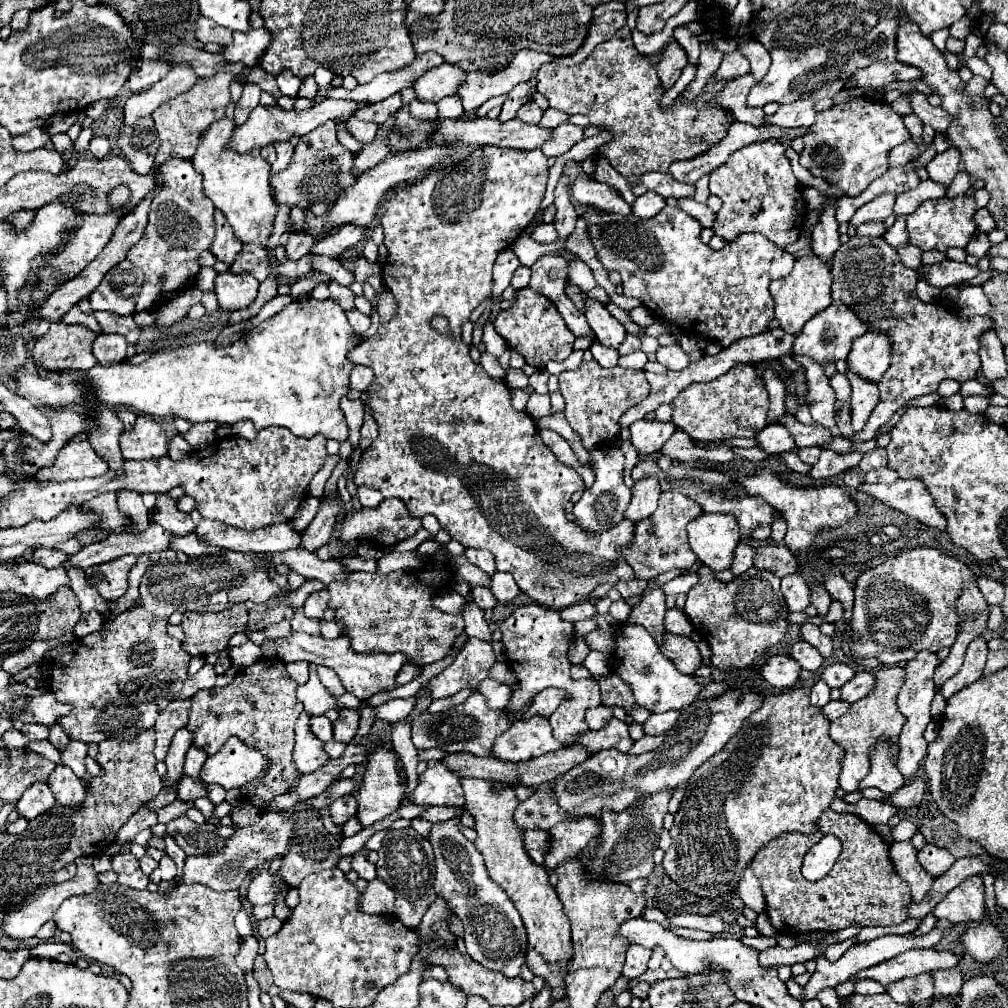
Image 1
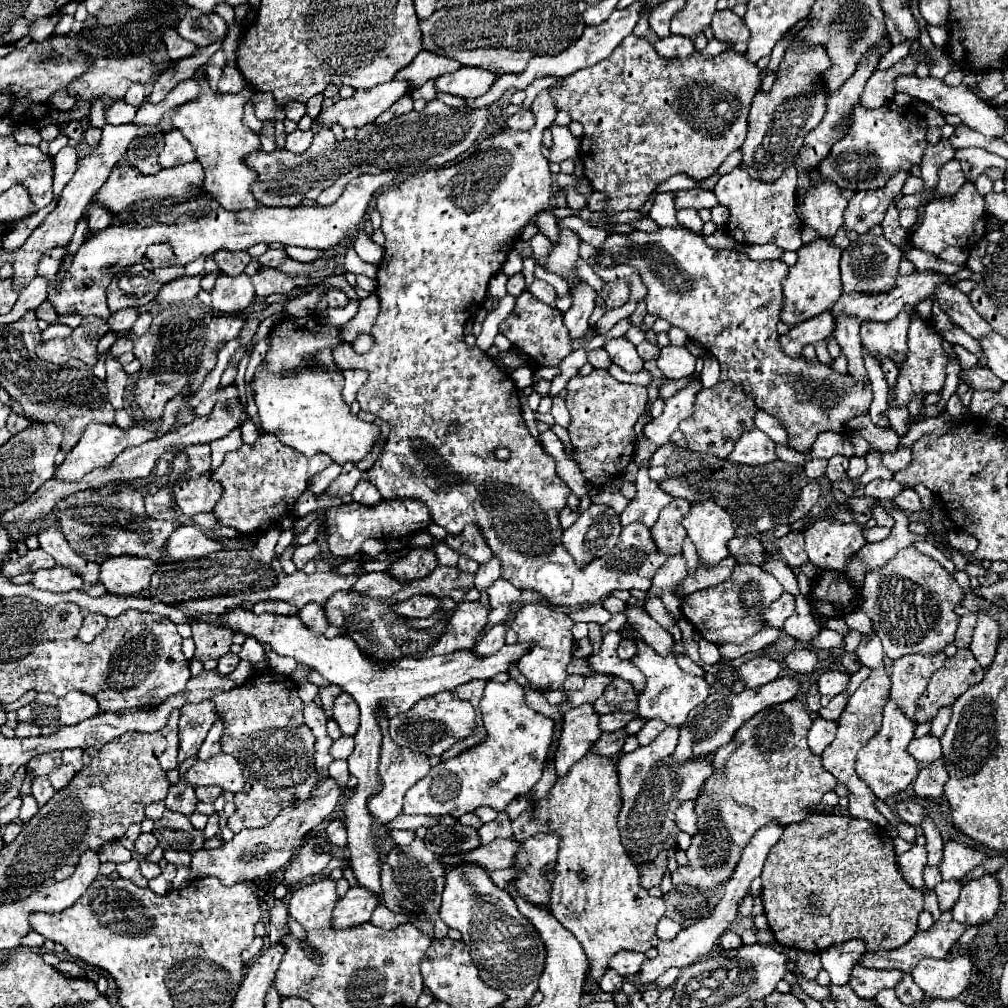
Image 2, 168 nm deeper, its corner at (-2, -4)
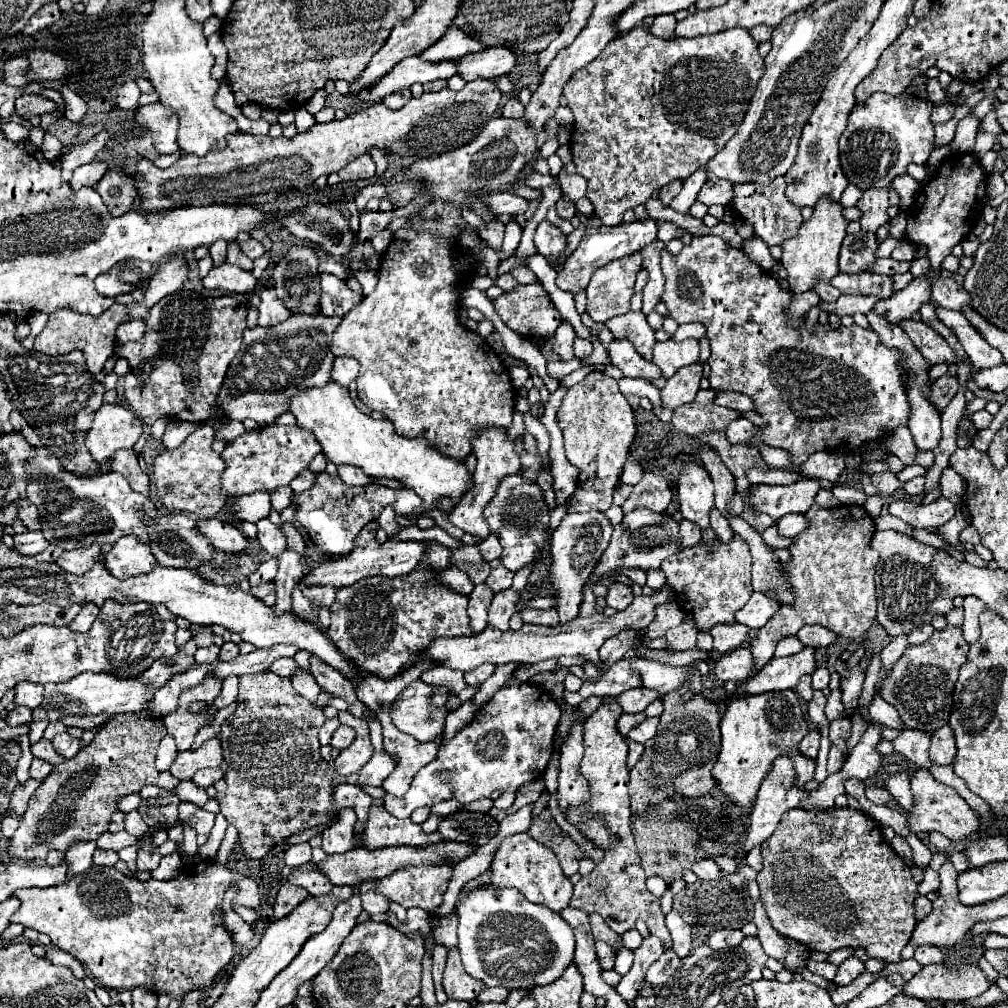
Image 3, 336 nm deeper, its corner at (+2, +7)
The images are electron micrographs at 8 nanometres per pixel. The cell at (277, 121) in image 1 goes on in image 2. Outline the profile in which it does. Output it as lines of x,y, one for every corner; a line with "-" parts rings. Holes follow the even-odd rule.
388,81
382,83
370,91
356,91
350,99
340,99
328,109
324,109
314,123
320,125
342,125
348,127
362,127
366,123
372,123
380,113
384,113
394,101
398,101
402,95
408,93
410,83
402,81

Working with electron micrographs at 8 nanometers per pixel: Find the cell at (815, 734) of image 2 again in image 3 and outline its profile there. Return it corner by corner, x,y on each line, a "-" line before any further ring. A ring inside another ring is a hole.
810,730
808,736
802,738
798,750
800,750
802,756
806,756
810,760
816,760
816,756
818,756
818,744
820,744
820,732
818,730

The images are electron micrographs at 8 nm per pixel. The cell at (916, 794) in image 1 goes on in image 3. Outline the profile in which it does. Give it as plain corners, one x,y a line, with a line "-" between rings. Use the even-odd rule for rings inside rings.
942,726
934,736
930,744
930,758
936,764
952,764
956,758
956,738
950,726

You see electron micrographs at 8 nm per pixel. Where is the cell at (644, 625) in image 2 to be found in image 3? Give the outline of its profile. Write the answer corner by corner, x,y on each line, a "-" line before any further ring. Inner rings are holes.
610,582
608,584
608,600
606,604
616,608
616,610
624,610
630,606
630,602
634,600
634,594
632,594
632,588
626,586
626,584
620,584
620,582

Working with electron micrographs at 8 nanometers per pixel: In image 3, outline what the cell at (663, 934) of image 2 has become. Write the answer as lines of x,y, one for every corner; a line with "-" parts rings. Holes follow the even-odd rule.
672,910
672,912
666,916
666,926
668,926
668,930
670,930
670,934
672,934
672,940
674,940
672,950
674,950
680,958
690,956
692,944
694,944
694,936
692,936
690,924
686,924
686,922
682,920
682,916
680,916
676,910

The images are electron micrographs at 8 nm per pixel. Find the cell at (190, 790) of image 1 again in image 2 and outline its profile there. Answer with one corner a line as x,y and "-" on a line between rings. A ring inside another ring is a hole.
210,785
210,787
196,787
196,797
198,797
198,801
204,801
204,803
214,803
220,793
222,793
222,789
214,787
214,785

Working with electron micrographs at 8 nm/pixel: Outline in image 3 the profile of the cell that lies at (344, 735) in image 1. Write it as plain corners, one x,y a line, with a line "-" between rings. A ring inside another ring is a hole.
310,656
310,672
314,674
314,678
322,690
326,690
338,698
344,698
350,704
356,700
352,682
346,676
342,676
338,670
330,668
330,664
326,664
318,656

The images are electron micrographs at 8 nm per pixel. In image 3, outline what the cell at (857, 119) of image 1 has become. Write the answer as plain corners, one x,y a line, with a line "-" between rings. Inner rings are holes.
872,94
864,104
854,106
840,138
840,160
848,182
860,190
886,188
896,176
906,174
908,164
926,164
934,150
934,124
930,122
932,108
932,102
910,94

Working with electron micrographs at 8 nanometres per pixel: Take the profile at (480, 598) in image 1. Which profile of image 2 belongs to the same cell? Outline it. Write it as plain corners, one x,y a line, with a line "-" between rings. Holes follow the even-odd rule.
496,557
490,559
490,563
484,563
480,565
478,573
476,573
476,579
474,579
474,587
480,591
480,593
486,593
490,589
490,585
494,585
494,581
500,577
500,563

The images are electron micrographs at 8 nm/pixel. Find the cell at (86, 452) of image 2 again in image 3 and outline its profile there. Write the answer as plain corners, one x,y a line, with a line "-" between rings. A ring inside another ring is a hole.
102,404
94,426
86,436
86,446
96,462
106,462
116,450
132,448
144,432
144,424
118,404

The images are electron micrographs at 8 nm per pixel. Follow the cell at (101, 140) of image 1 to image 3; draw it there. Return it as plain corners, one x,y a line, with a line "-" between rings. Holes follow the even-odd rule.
64,84
60,88
60,94
64,98
64,116
68,120
72,120
72,122
80,122
84,118
84,114
86,114
86,102
76,92
72,92
68,88
68,84

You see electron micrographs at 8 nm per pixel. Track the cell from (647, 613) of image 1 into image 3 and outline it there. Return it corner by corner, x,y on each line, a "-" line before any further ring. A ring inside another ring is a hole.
682,520
680,522
680,532
682,532
682,546
684,548
686,546
694,546
694,544
698,544
702,540
700,528
690,520

